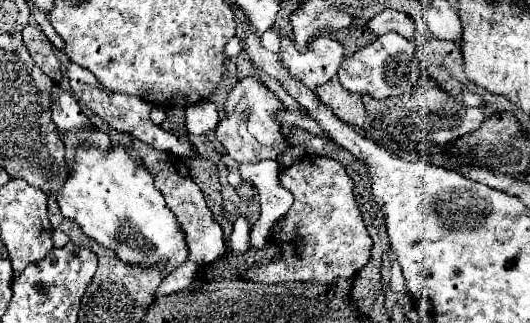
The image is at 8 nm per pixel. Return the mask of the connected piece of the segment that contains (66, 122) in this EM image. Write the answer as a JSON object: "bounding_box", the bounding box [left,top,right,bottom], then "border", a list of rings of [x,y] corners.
{"bounding_box":[51,86,91,132],"border":[[[55,86],[51,92],[51,112],[53,112],[53,122],[57,124],[59,132],[61,130],[69,132],[73,128],[91,126],[91,120],[83,114],[73,94],[59,86]]]}

